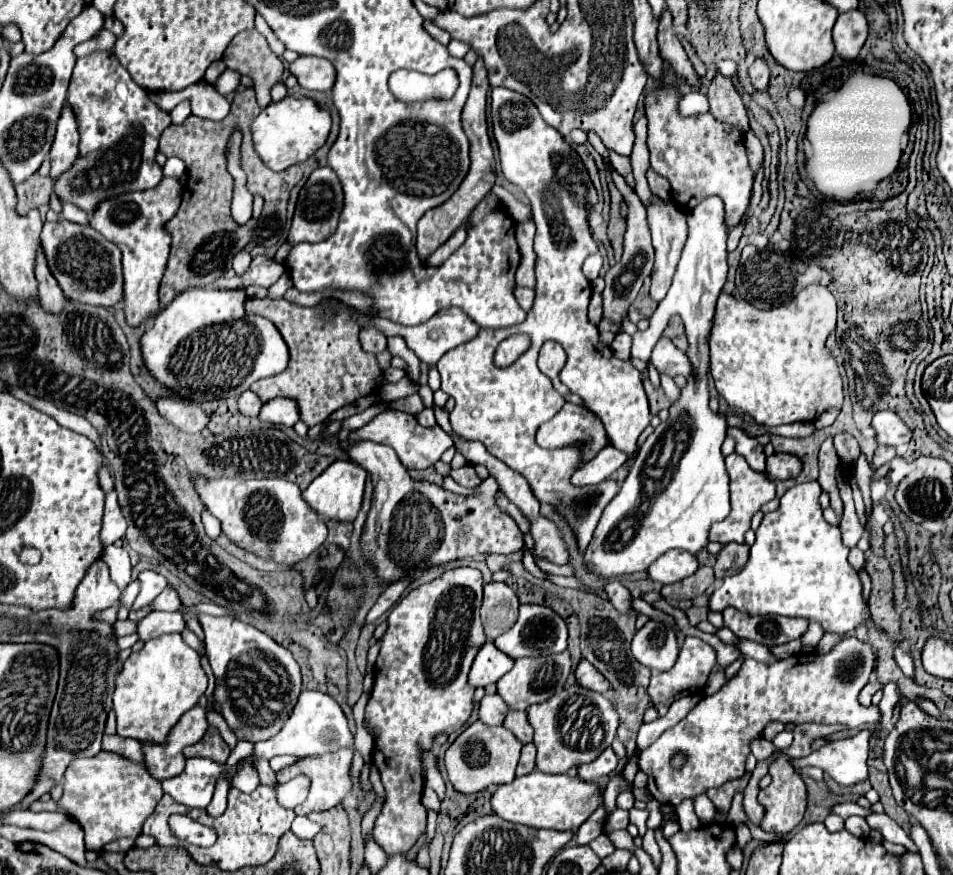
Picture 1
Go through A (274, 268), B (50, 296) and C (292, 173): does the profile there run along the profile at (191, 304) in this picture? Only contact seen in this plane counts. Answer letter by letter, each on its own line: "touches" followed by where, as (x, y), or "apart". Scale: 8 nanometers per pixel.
A: touches (227, 288)
B: apart
C: touches (184, 290)

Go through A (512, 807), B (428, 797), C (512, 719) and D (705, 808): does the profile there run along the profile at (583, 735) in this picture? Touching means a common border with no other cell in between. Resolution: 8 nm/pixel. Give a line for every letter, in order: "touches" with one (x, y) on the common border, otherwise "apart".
A: touches (549, 773)
B: apart
C: touches (530, 724)
D: apart

